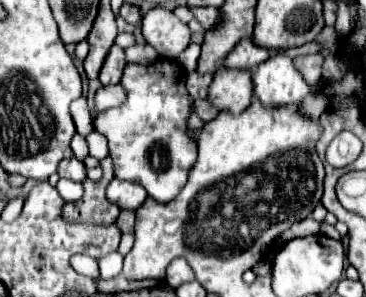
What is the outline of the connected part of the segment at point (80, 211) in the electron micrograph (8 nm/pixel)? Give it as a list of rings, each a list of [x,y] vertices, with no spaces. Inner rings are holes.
[[[104,158],[104,174],[98,182],[84,180],[84,196],[78,202],[66,202],[62,206],[62,218],[66,222],[86,222],[96,226],[108,226],[112,224],[120,210],[116,204],[106,202],[106,186],[112,180],[112,162],[110,158]]]

